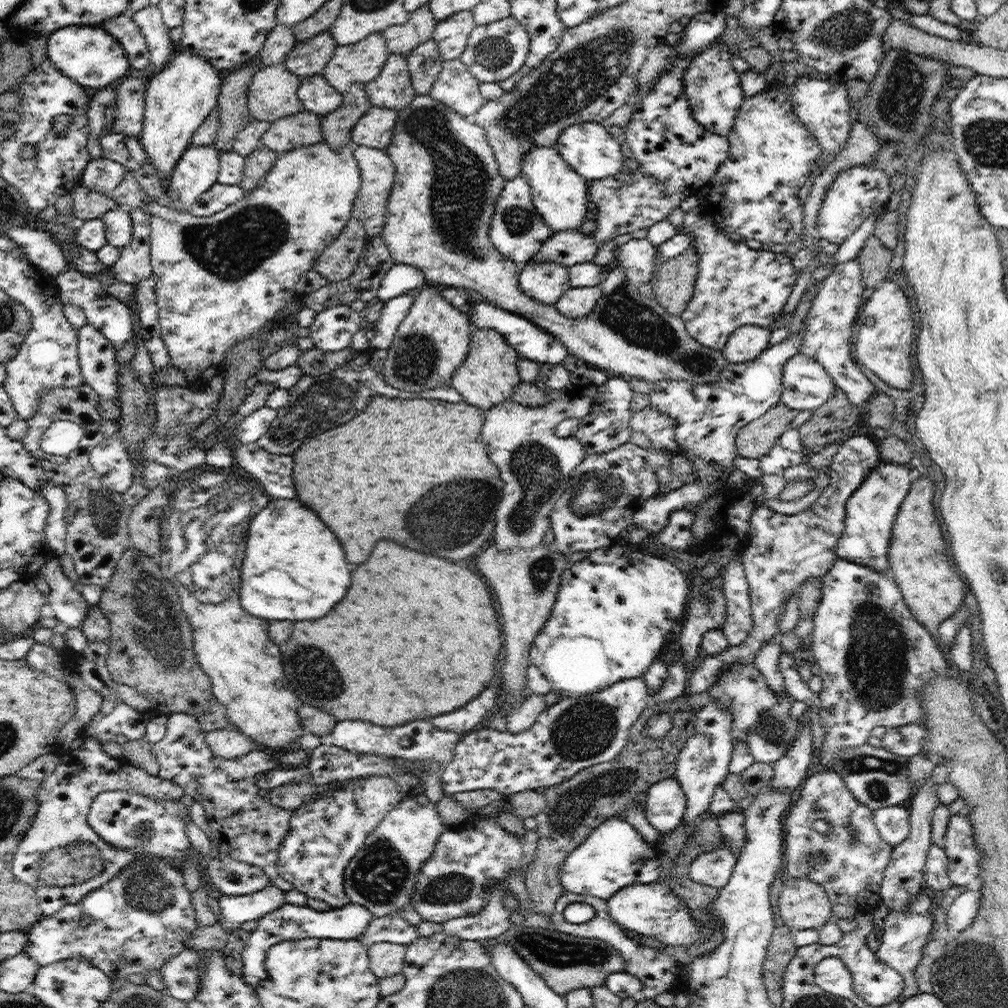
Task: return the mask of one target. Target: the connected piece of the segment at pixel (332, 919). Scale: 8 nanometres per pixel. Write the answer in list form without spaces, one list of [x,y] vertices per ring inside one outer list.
[[[350,902],[328,911],[318,911],[308,905],[284,903],[278,910],[273,910],[257,920],[256,929],[250,933],[242,953],[244,961],[242,978],[255,990],[258,983],[266,978],[263,963],[265,952],[279,942],[308,937],[362,940],[364,931],[369,927],[373,917],[374,915],[365,906]]]

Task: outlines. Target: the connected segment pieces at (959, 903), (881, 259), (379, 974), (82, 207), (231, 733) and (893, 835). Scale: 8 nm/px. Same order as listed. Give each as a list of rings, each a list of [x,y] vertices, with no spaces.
[[[981,888],[978,890],[963,889],[960,896],[952,903],[947,912],[946,924],[950,932],[962,933],[978,916],[981,903]]]
[[[873,234],[868,237],[856,259],[861,268],[861,280],[865,289],[878,288],[890,272],[893,250],[884,247]]]
[[[391,942],[368,943],[370,966],[376,978],[386,978],[403,972],[407,945]]]
[[[82,184],[76,186],[71,194],[74,200],[72,215],[78,220],[102,219],[106,212],[119,206],[108,194],[96,192]]]
[[[224,727],[205,734],[205,740],[214,755],[227,760],[248,755],[258,746],[237,728]]]
[[[907,805],[886,806],[873,812],[880,836],[893,847],[898,846],[911,831],[910,809]]]

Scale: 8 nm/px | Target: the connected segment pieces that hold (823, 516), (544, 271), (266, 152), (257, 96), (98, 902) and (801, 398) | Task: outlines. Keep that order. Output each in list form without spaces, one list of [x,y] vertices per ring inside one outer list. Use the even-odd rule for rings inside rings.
[[[871,435],[845,437],[840,441],[840,446],[834,453],[830,466],[828,466],[829,485],[808,508],[794,515],[780,514],[774,512],[770,507],[758,507],[754,509],[751,516],[751,541],[749,542],[748,548],[743,552],[743,565],[749,584],[749,597],[751,598],[752,628],[743,643],[740,643],[738,646],[728,645],[724,649],[724,652],[715,654],[714,656],[708,655],[699,661],[691,677],[687,679],[686,693],[688,695],[707,692],[718,680],[720,674],[733,664],[754,664],[759,648],[766,641],[780,634],[779,622],[781,616],[785,613],[787,600],[793,594],[798,595],[802,584],[809,580],[809,578],[818,578],[819,576],[822,577],[828,574],[834,561],[838,558],[835,548],[845,528],[845,506],[847,498],[850,498],[850,495],[857,489],[863,478],[866,478],[868,471],[882,462],[879,456],[877,441]]]
[[[528,262],[519,272],[520,291],[544,305],[556,305],[556,301],[572,289],[566,267],[558,263]]]
[[[260,141],[253,154],[245,158],[243,177],[239,184],[242,190],[246,193],[256,188],[263,176],[268,174],[277,158],[278,153],[270,150],[263,141]]]
[[[284,62],[261,66],[252,77],[248,91],[249,114],[253,120],[274,122],[277,118],[292,116],[304,110],[297,90],[303,78],[287,69]]]
[[[137,860],[116,874],[110,882],[89,892],[80,902],[63,906],[56,914],[45,916],[26,929],[28,953],[39,966],[68,960],[87,958],[96,968],[110,978],[128,978],[130,974],[146,974],[149,970],[161,970],[169,958],[187,948],[188,936],[198,928],[192,895],[184,885],[182,867],[162,860]]]
[[[800,352],[783,364],[781,402],[788,408],[815,411],[830,400],[837,387],[817,360]]]

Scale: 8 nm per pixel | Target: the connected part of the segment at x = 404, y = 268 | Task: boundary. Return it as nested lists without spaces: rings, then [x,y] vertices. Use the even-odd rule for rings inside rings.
[[[398,263],[384,276],[376,299],[387,301],[406,292],[418,291],[425,283],[424,272],[418,271],[416,267]]]

